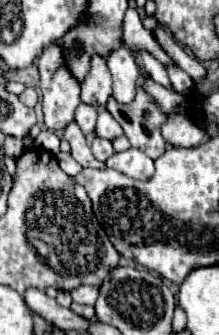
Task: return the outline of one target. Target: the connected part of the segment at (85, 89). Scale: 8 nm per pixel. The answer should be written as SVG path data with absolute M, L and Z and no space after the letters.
M94 57L86 81L82 81L82 103L94 107L106 107L112 95L112 77L102 57Z

